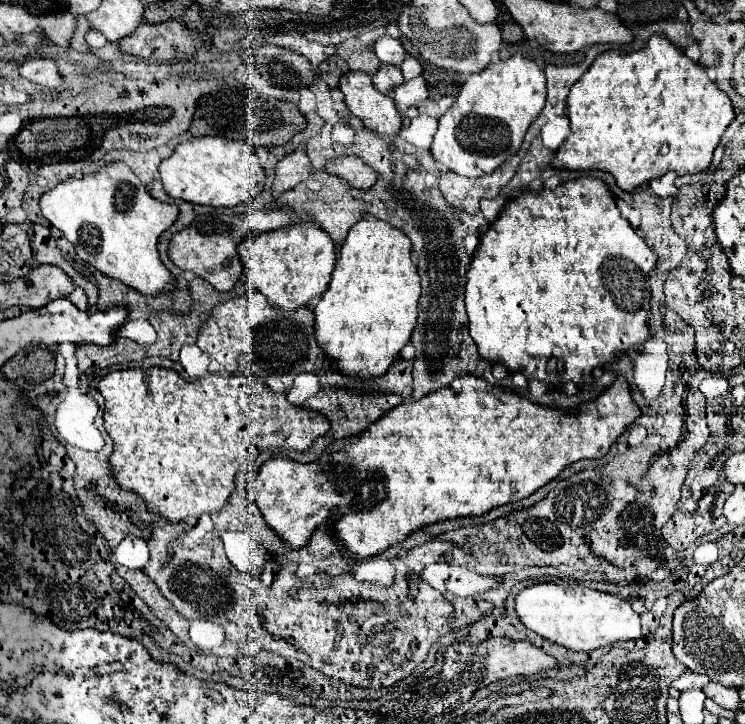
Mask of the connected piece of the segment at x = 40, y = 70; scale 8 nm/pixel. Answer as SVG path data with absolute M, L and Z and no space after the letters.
M27 58L25 62L19 64L19 72L23 78L27 78L35 84L41 84L45 88L57 88L63 82L55 62L45 60L45 58Z

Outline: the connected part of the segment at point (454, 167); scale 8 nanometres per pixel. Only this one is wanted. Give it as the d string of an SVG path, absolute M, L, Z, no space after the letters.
M519 54L489 64L483 72L469 76L455 104L439 118L431 154L447 170L479 178L491 174L521 148L523 136L545 106L545 72Z

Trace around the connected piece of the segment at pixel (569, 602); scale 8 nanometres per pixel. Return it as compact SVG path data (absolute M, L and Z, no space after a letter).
M541 582L535 586L527 586L517 594L515 610L519 620L529 630L551 644L559 644L575 652L591 652L601 646L611 646L615 642L635 640L641 636L639 614L633 612L627 600L585 588L581 584Z

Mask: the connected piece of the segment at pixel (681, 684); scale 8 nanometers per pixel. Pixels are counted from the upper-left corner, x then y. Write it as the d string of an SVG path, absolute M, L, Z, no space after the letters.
M685 672L679 680L673 682L673 688L677 688L679 692L687 692L691 688L703 688L707 682L711 682L709 676L699 676L693 672Z

